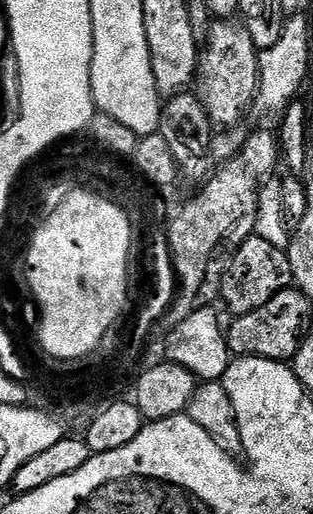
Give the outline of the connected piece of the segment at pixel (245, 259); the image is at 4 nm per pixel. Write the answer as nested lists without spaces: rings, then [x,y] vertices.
[[[258,235],[246,237],[241,247],[230,254],[225,268],[222,270],[223,282],[219,285],[219,293],[227,304],[231,315],[240,317],[249,311],[257,311],[257,307],[265,307],[273,295],[293,285],[291,275],[291,259],[286,249],[273,247],[269,239],[261,239]]]

